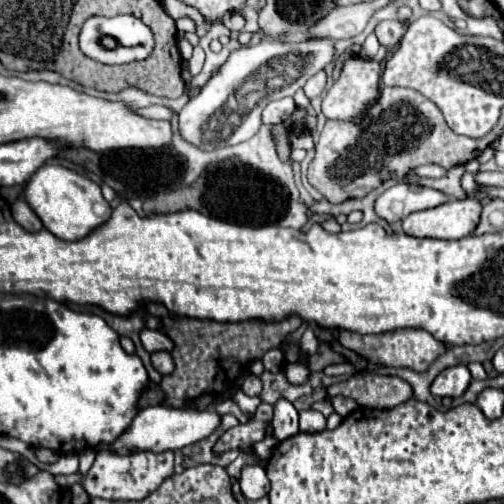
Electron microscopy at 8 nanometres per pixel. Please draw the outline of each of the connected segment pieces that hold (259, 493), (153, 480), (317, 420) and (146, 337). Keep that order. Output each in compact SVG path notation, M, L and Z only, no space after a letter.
M259 464L245 466L241 472L241 478L239 478L239 484L241 484L241 492L247 500L259 500L259 498L267 496L267 492L269 492L269 478Z
M107 450L97 452L97 458L83 478L83 488L91 498L103 500L143 500L155 492L165 478L173 474L173 452L133 452L129 456L111 454Z
M299 412L299 428L303 432L321 432L321 412Z
M143 330L141 332L141 342L143 348L153 354L153 352L173 352L173 340L169 340L169 336L165 336L159 330Z

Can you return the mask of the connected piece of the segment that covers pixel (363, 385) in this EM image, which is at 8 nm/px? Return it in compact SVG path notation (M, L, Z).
M355 374L339 384L327 386L327 396L349 396L365 408L389 410L413 398L413 388L399 376L381 374Z

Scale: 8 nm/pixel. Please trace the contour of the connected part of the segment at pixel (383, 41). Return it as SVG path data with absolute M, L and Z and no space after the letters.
M387 20L387 22L381 22L377 28L375 28L375 34L379 38L379 44L385 46L387 50L393 50L401 36L405 34L405 28L409 26L409 22L401 22L401 20Z

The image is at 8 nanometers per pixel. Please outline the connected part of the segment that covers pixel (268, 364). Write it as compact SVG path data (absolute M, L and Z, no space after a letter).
M279 348L265 352L265 356L261 360L263 360L263 366L265 366L267 372L281 372L283 366L285 366L285 356Z

